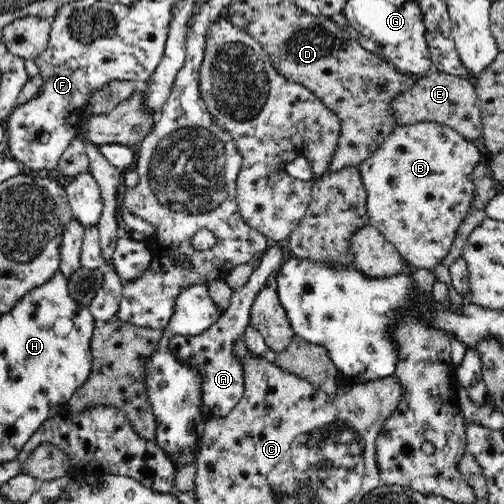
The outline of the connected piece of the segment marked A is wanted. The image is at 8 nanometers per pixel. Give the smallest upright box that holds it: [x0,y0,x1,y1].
[170,246,284,417]

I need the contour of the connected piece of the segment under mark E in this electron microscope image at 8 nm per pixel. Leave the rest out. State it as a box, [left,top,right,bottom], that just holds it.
[391,70,483,142]

